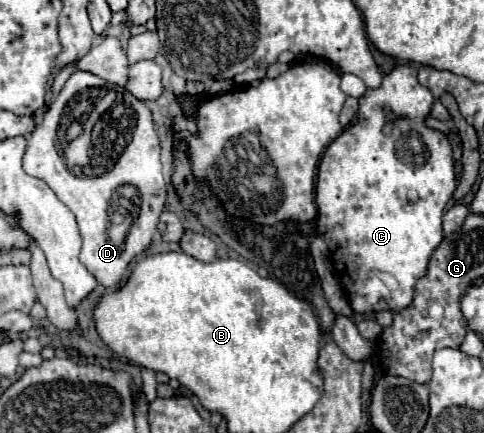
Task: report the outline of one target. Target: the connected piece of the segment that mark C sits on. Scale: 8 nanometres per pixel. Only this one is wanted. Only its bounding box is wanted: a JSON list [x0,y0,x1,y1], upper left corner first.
[315,64,455,312]

